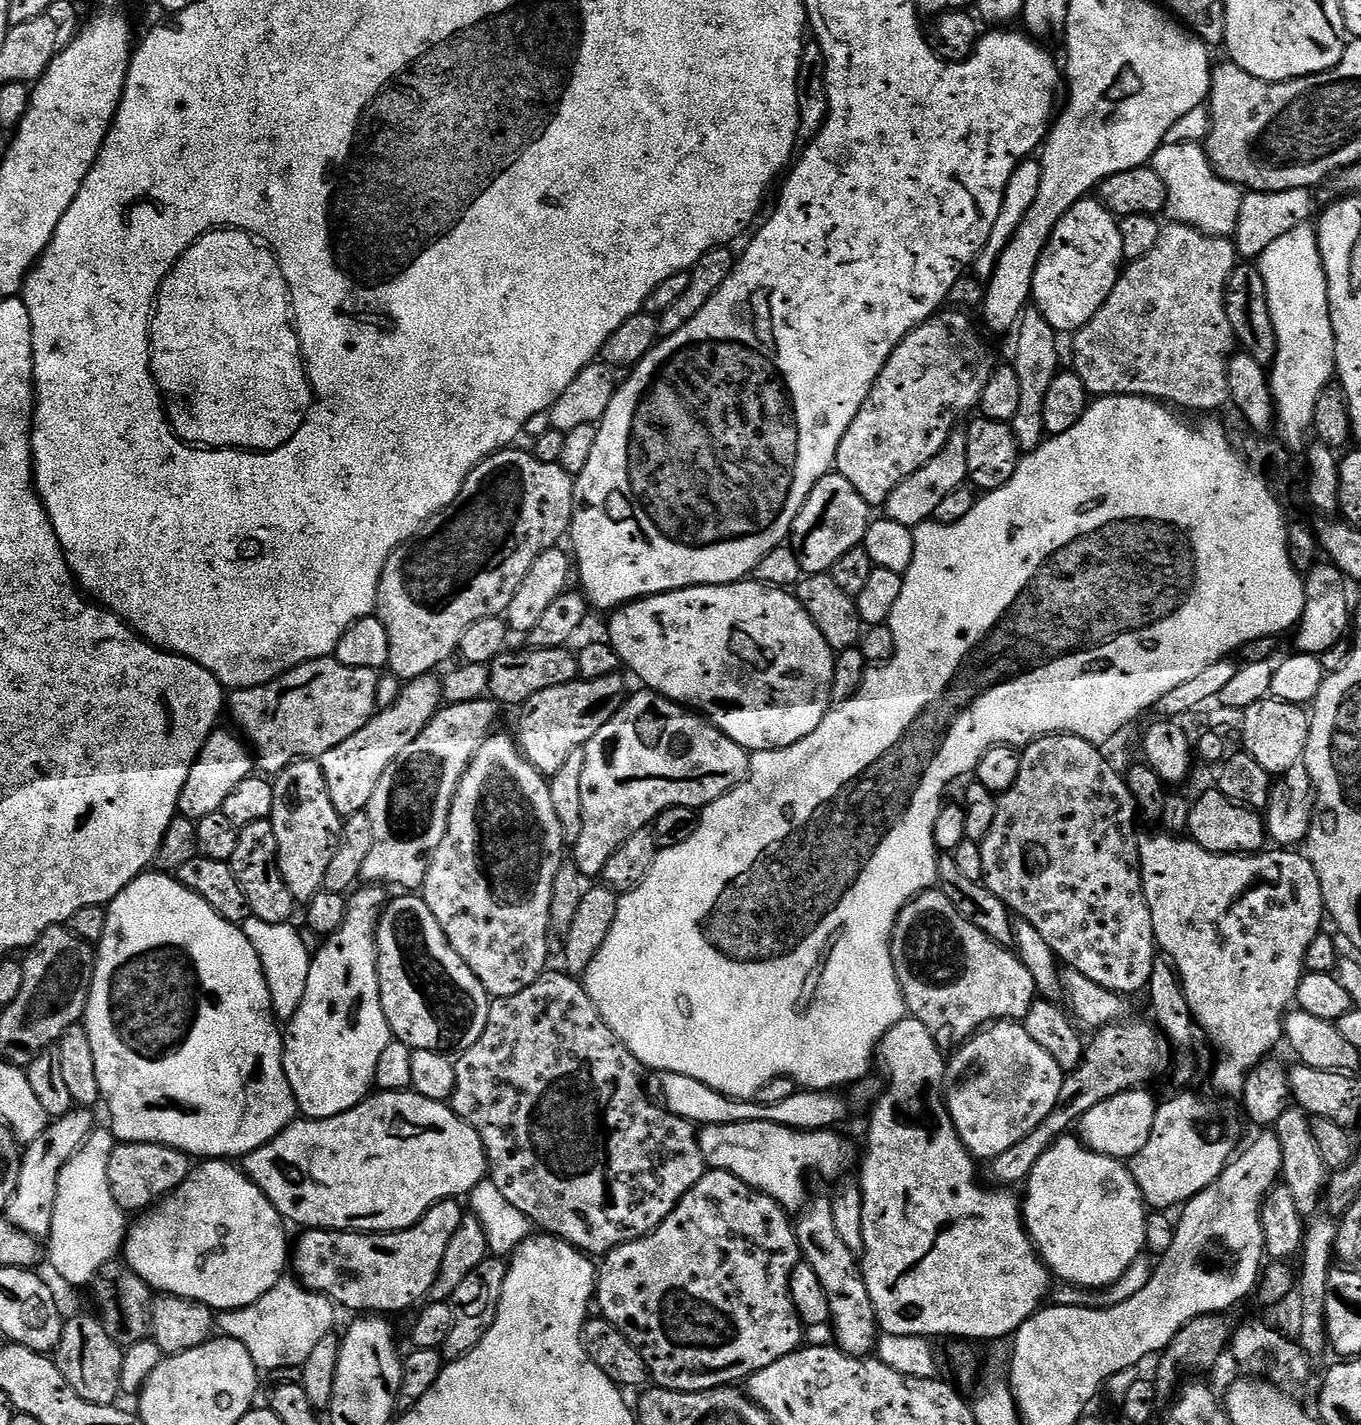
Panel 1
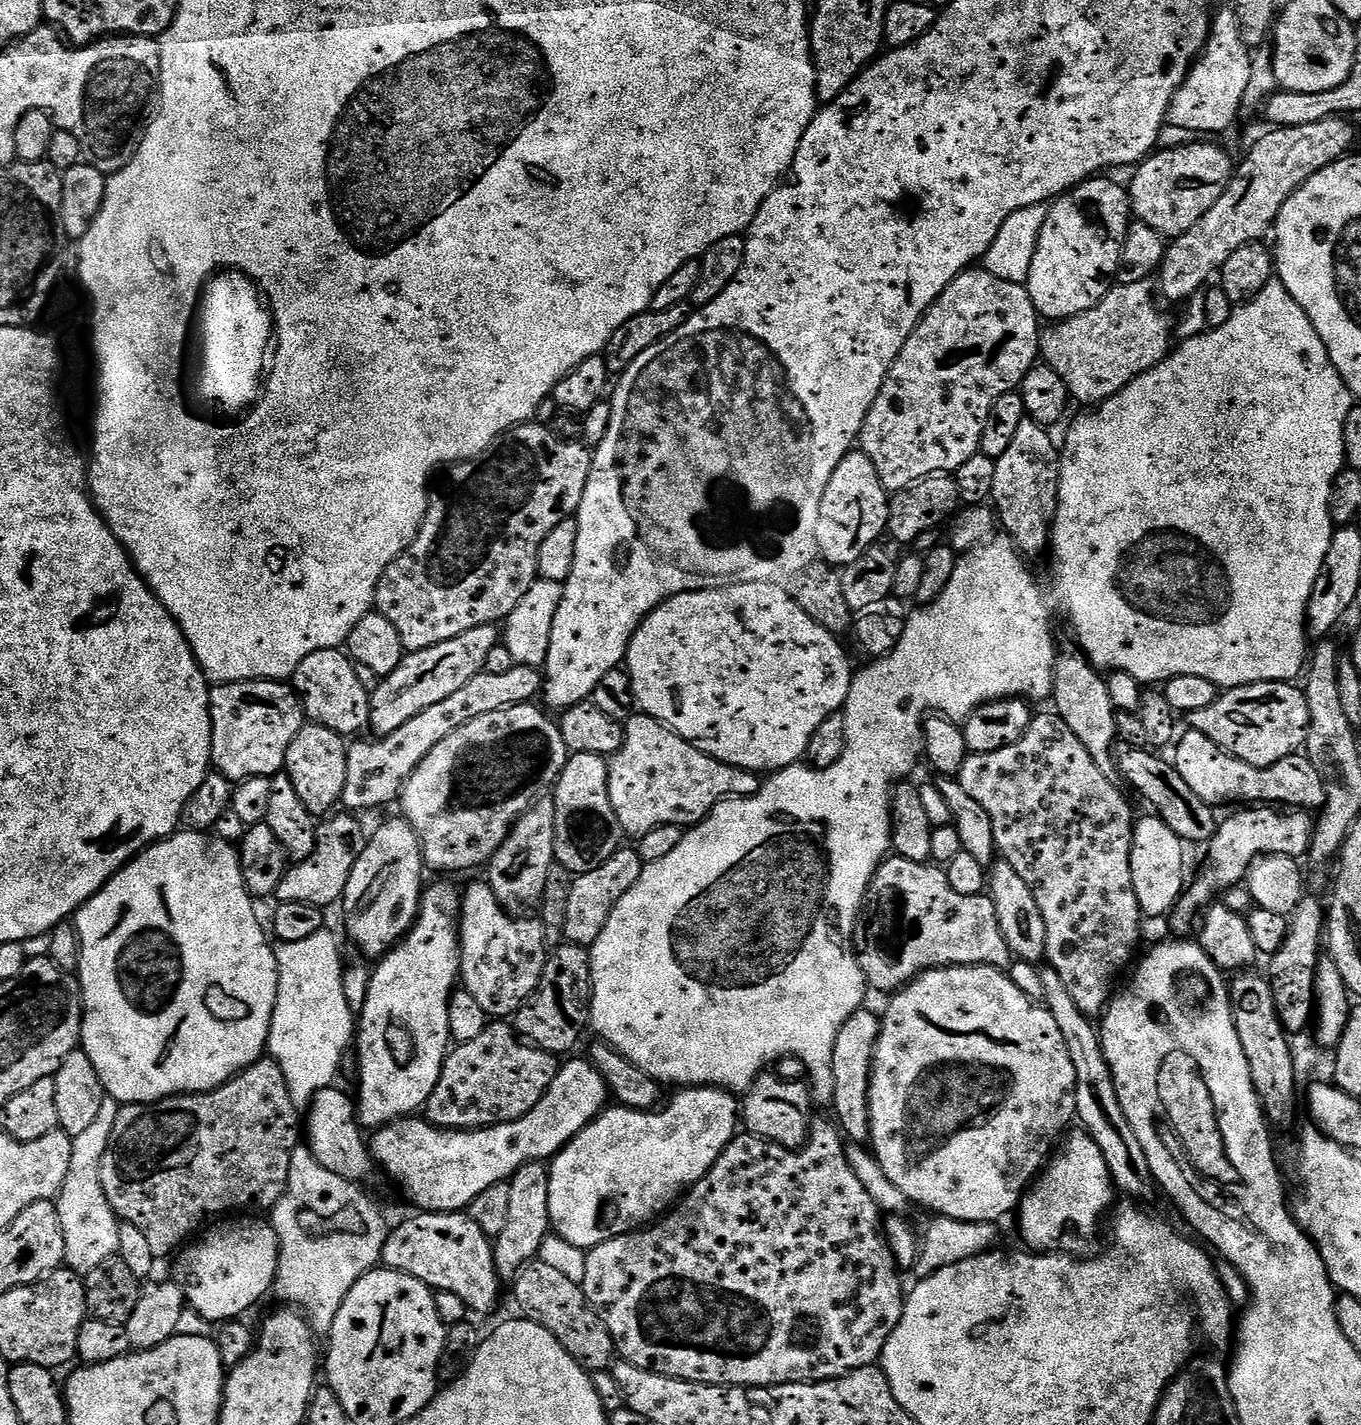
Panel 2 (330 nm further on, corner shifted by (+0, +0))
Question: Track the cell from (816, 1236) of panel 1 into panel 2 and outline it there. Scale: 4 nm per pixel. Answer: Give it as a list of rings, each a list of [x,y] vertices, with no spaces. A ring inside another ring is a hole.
[[[761,1074],[742,1096],[742,1124],[753,1136],[761,1136],[783,1148],[799,1148],[810,1135],[810,1117],[814,1100],[807,1083],[783,1080],[775,1074]]]

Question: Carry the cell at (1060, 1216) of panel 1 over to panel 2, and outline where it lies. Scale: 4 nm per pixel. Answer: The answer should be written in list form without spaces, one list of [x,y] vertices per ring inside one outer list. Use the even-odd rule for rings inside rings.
[[[1086,1134],[1067,1140],[1021,1197],[1017,1218],[1023,1238],[1038,1252],[1085,1255],[1098,1236],[1100,1218],[1112,1202],[1114,1185],[1101,1150]]]

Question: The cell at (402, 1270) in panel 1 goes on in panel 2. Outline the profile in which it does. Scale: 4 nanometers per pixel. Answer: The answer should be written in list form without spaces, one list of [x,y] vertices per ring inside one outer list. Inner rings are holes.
[[[463,1211],[420,1212],[415,1215],[389,1231],[384,1242],[383,1267],[410,1274],[436,1292],[450,1290],[450,1294],[458,1294],[458,1298],[462,1298],[462,1302],[466,1302],[473,1313],[490,1311],[495,1306],[502,1287],[502,1281],[496,1275],[496,1259],[492,1253],[494,1244],[490,1237],[481,1230],[478,1222],[471,1220]]]

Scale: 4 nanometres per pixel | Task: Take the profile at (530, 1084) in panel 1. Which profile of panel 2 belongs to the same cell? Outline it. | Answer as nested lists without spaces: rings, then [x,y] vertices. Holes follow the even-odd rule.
[[[489,1023],[488,1027],[482,1030],[482,1034],[478,1034],[478,1038],[465,1044],[457,1043],[445,1056],[438,1086],[434,1086],[426,1105],[426,1119],[438,1128],[461,1130],[488,1128],[492,1124],[517,1120],[540,1101],[542,1094],[546,1094],[557,1067],[558,1060],[553,1053],[544,1052],[536,1045],[525,1042],[514,1031],[511,1023]]]

